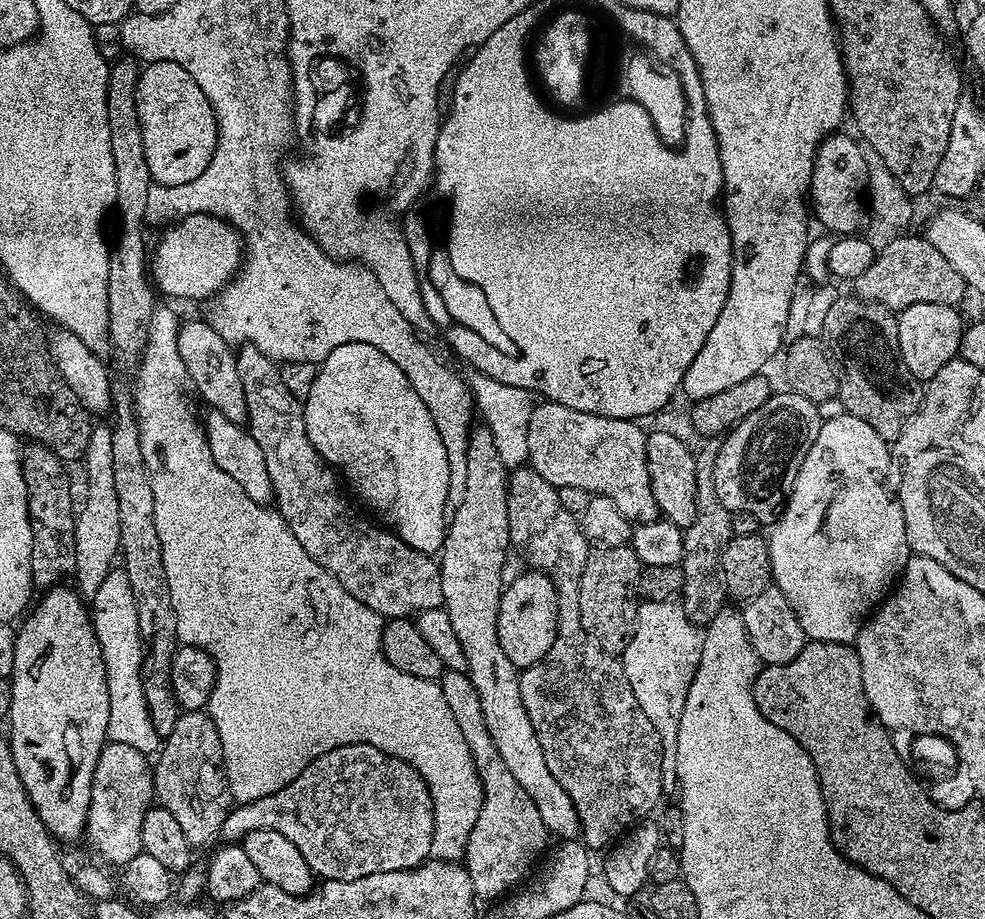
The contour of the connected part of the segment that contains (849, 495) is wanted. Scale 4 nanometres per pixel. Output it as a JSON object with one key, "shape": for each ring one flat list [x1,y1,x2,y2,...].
{"shape":[[847,414,832,416,823,421,818,430,818,438,814,438,814,446,810,446,810,454,802,462,798,470,798,478,794,478,792,493,788,495,788,503,780,513,775,524,771,525,772,536,767,537,772,563,772,578,774,584,780,588,782,594,789,600,790,606,797,614,798,622,805,631,808,640,821,640,822,642,838,642,839,644,852,644,860,627,868,619,870,613,889,595,890,589,897,583,898,577,904,571,910,555,906,542,906,518,902,518,902,506,896,501,895,495,890,491,890,444,883,440,874,430,874,426,866,426,862,418,854,418]]}

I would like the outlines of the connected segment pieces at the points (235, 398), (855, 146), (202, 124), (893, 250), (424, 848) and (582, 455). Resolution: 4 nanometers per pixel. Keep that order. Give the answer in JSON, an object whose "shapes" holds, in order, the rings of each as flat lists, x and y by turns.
{"shapes":[[[185,319,180,325,178,350,182,354,182,360,186,362,191,387,196,387,197,394,209,404,207,407,222,414,222,418,244,424,248,419,248,403,233,345,228,344,226,338,218,334,218,330,211,328,207,319]],[[844,130,825,136,812,164,810,212,822,227,829,228,824,230,836,232,832,234,856,234,864,224,864,212,860,209,859,200,862,200,868,186,868,171,861,141,852,136,847,136]],[[178,62,144,64,136,87,136,105,146,146,146,166,150,166,153,181,166,186,194,182,210,166,218,138,214,110,206,94,202,94,202,86]],[[908,234,893,235,896,237,884,249,881,247,877,251,874,262,870,262,865,272,854,281,855,295,861,300,869,300,893,310,909,308,918,302,959,305,959,300,963,298,964,292,966,293,966,285,964,279,958,274,958,270,954,270,954,266,950,266,950,262,946,262,946,258,942,258,942,254,938,254,938,250,930,246,930,242,923,235,904,235]],[[348,743,346,746,335,747,334,750,320,755,309,766,306,766,306,769,290,786,283,787,282,790,278,790,274,794,266,794,266,798,258,798,249,804,236,804,229,812,226,822,222,822,219,839,224,842,240,842,243,841,244,835,254,830,278,830,278,834,290,838,290,842,294,842,294,846,298,846,302,858,306,858,306,862,317,877,324,880,353,880,354,878,366,878,366,874,397,872,407,868,416,868,418,865,425,863,432,850,434,810,432,809,430,790,422,776,414,770,412,764,386,754,370,743]],[[540,402,530,414,528,464,555,488,577,487,594,496,614,498,618,510,636,524,645,524,661,515,648,475,646,432,634,420,606,418,570,410,561,404]]]}

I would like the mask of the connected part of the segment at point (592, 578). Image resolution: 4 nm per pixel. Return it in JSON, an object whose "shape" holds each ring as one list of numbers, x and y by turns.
{"shape":[[628,544,613,548,596,546,588,553,578,590,578,606,582,626,605,653,621,654,634,634,641,606,638,599,641,571,638,554,634,554,634,550]]}

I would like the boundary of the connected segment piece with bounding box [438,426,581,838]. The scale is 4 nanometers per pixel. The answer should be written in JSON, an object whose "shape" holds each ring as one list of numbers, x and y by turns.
{"shape":[[487,426,473,427,466,458,466,494,462,494,462,502,455,505,447,521,444,543,439,549,442,606,450,614,450,623,454,625,454,634,458,634,458,642,462,642,466,671,470,682,474,682,474,690,478,690,482,718,486,718,486,730,490,738,494,738,494,746,498,746,498,754,502,754,502,762,506,762,510,774,514,774,522,790,526,790,531,801,538,806,548,832,556,838,572,838,581,831,579,814,570,794,562,790,562,782,558,782,558,778,550,772,550,766,546,766,538,734,522,702,520,672,514,662,506,658,502,642,498,642,500,593,506,587,504,559,510,553,509,475,502,458,498,458,494,434,490,434]]}

